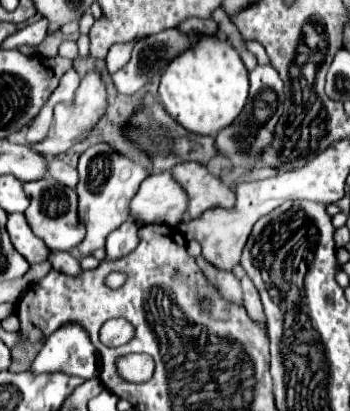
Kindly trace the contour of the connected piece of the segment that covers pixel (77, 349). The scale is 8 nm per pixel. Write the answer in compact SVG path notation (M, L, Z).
M75 323L59 327L59 331L47 337L47 343L31 365L31 371L65 371L67 375L77 375L81 379L97 377L97 355L91 339L87 339L87 331L83 331L83 327L75 327Z

